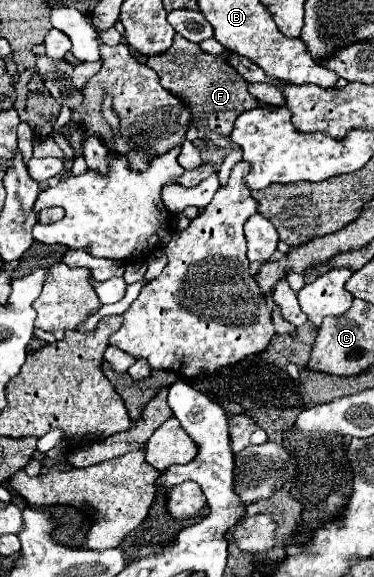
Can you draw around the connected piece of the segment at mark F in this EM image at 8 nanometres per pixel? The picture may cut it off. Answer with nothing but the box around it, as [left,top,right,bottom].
[146,35,258,135]

